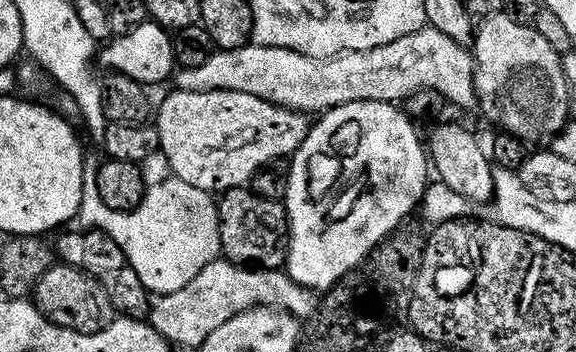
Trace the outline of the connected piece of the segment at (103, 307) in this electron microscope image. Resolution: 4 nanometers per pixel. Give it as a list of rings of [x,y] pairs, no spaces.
[[[55,262],[39,278],[33,288],[31,299],[37,309],[52,322],[76,332],[98,332],[115,318],[115,309],[107,290],[94,276],[88,276],[81,268]]]

